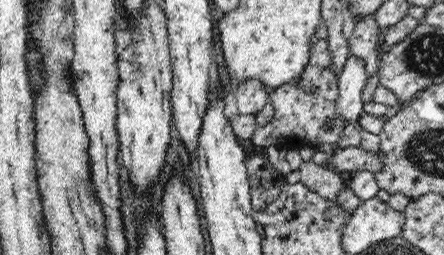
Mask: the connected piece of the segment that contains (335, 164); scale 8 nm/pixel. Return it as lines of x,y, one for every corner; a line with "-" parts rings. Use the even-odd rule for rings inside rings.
357,147
334,148
331,158
324,165
341,171
370,171
378,172
382,170
382,163
378,152
369,152

